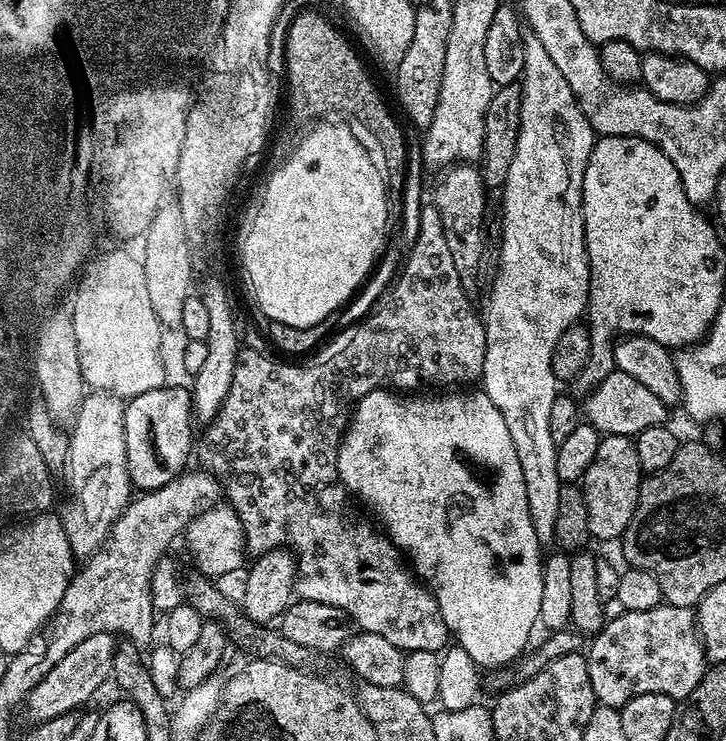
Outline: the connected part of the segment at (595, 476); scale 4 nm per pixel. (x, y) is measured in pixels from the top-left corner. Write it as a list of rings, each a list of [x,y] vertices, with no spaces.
[[[605,435],[582,481],[586,508],[589,510],[589,530],[596,540],[619,541],[623,537],[636,509],[641,479],[638,450],[633,437]]]

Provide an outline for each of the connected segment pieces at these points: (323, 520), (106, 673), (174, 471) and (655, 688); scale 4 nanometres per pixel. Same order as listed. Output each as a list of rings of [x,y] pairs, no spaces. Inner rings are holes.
[[[428,202],[420,208],[420,217],[416,220],[416,241],[408,252],[408,261],[396,280],[396,285],[389,292],[384,292],[376,300],[376,305],[361,318],[357,324],[344,328],[335,333],[319,350],[311,353],[303,361],[304,365],[299,368],[299,363],[289,362],[287,359],[275,360],[272,356],[263,356],[260,352],[246,347],[239,353],[237,364],[234,366],[233,381],[230,384],[229,393],[226,394],[225,402],[220,412],[203,430],[204,441],[199,441],[198,456],[203,471],[216,477],[217,481],[228,491],[227,503],[237,512],[238,518],[244,527],[244,542],[247,551],[252,554],[269,552],[275,548],[287,546],[294,553],[296,558],[296,591],[295,595],[302,600],[313,600],[314,602],[326,602],[326,606],[334,606],[348,615],[349,621],[359,631],[370,634],[382,634],[386,642],[394,642],[401,652],[407,654],[414,650],[430,650],[439,653],[440,648],[450,644],[450,633],[446,622],[442,618],[442,610],[438,606],[435,595],[409,569],[402,559],[402,553],[383,531],[371,528],[366,521],[360,517],[361,509],[355,503],[344,500],[346,492],[340,485],[340,475],[336,465],[336,455],[340,449],[340,442],[344,439],[344,429],[350,423],[353,408],[366,394],[370,394],[379,388],[389,390],[408,390],[404,388],[416,388],[412,390],[424,390],[420,388],[432,388],[428,390],[448,390],[451,384],[464,384],[460,386],[472,386],[481,379],[484,374],[484,359],[486,358],[486,334],[484,333],[484,322],[481,313],[472,309],[469,293],[465,292],[458,270],[454,270],[454,254],[450,254],[450,245],[446,243],[446,230],[442,230],[442,214],[438,214],[435,203]]]
[[[111,632],[90,634],[86,642],[78,642],[78,646],[74,646],[74,650],[70,650],[70,654],[66,654],[66,658],[62,658],[62,662],[58,662],[50,674],[46,674],[46,678],[42,678],[34,690],[30,690],[26,712],[28,708],[31,723],[38,725],[50,718],[75,713],[75,708],[82,707],[104,683],[109,683],[117,645],[117,637]]]
[[[187,387],[147,390],[125,403],[126,462],[128,476],[137,489],[152,492],[175,480],[189,467],[188,455],[194,452],[192,424],[192,393]]]
[[[662,602],[654,610],[624,612],[620,618],[605,623],[603,630],[591,637],[586,655],[590,686],[594,686],[597,705],[605,708],[620,709],[630,702],[630,698],[638,698],[638,694],[666,694],[672,700],[681,702],[702,682],[709,667],[704,643],[700,641],[700,629],[696,627],[695,611],[667,602]]]

